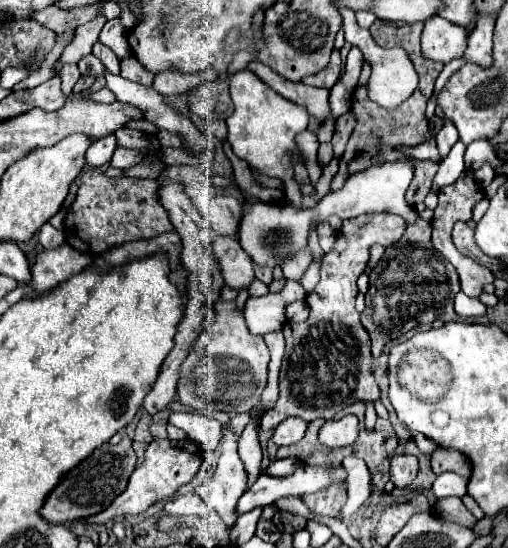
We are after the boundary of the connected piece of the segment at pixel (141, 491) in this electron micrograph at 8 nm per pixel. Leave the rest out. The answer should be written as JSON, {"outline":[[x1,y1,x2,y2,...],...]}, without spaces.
{"outline":[[154,439,144,453,144,461,130,475,126,491,114,499,110,509,106,509,94,517,88,517,84,523,108,523,108,521,118,519,118,517,144,513,152,503,168,499,178,487,190,483,192,477,196,475,198,467,200,467,200,463,202,463,202,449,198,449,198,445,194,445,194,441,188,441,188,439,182,439,174,445,176,445,176,449,166,449,164,441]]}

